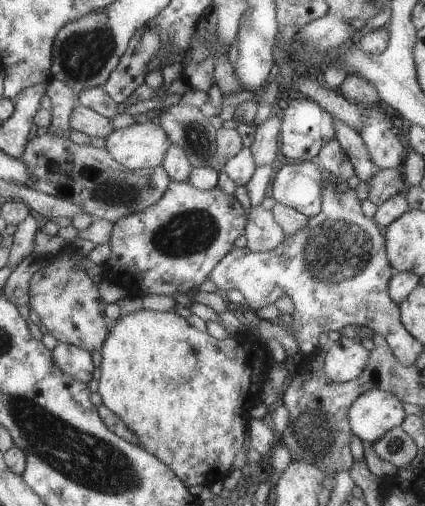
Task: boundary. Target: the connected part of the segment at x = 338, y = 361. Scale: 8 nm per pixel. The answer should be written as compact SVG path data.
M341 337L333 342L324 357L326 375L332 381L344 383L361 376L370 359L370 351L360 340Z

